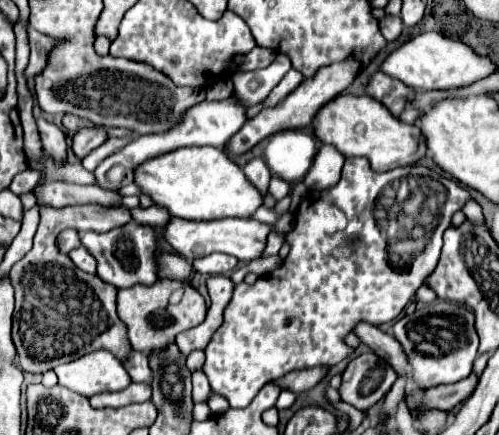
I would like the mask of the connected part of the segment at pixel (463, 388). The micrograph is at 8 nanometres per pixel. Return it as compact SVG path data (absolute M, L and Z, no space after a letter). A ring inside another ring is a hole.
M476 375L466 377L464 381L452 385L438 385L432 389L412 389L406 393L404 401L410 409L412 419L416 419L424 409L446 409L450 411L454 405L464 401L476 387Z

